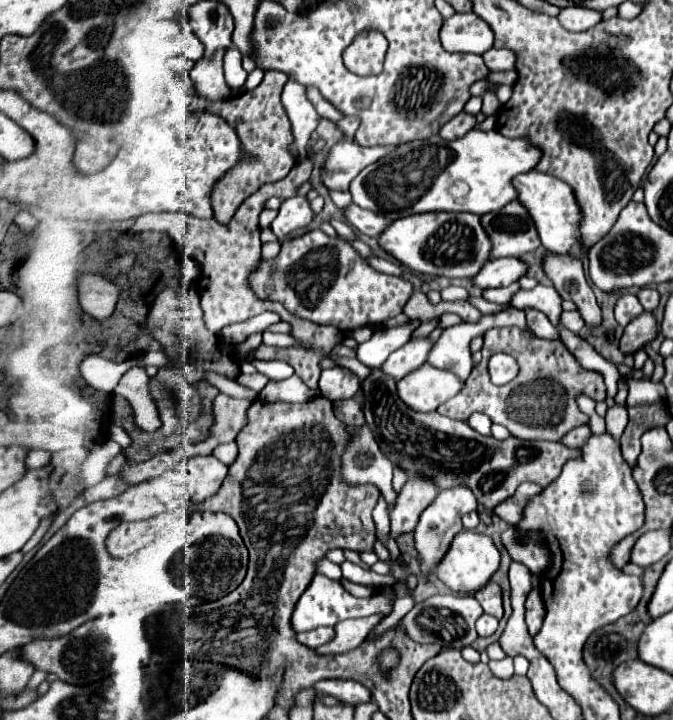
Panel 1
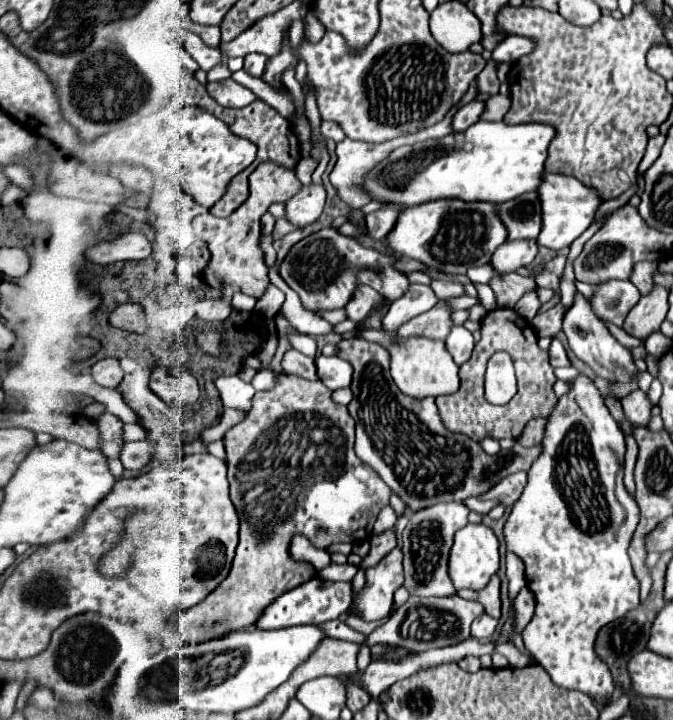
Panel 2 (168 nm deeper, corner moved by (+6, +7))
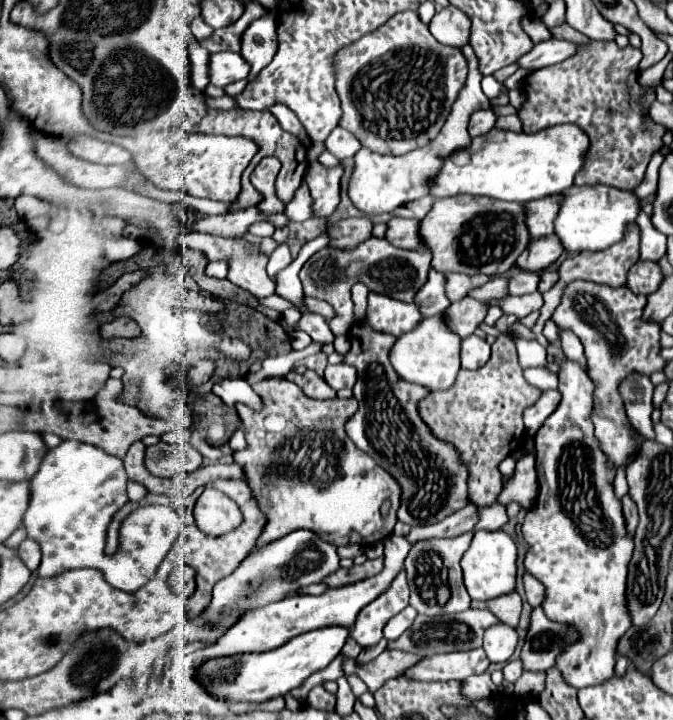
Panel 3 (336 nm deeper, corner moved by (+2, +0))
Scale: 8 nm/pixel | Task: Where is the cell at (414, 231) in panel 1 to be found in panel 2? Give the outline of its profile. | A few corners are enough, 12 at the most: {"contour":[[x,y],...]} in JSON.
{"contour":[[441,199],[399,213],[385,245],[443,273],[491,261],[495,203]]}

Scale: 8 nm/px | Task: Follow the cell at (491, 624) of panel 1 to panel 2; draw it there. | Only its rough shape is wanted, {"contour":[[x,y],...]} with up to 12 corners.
{"contour":[[487,613],[479,615],[471,625],[471,635],[491,639],[497,619]]}

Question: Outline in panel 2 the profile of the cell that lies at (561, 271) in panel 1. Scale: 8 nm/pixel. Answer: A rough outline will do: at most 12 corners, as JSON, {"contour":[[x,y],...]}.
{"contour":[[575,293],[563,319],[571,351],[617,397],[637,389],[637,367]]}

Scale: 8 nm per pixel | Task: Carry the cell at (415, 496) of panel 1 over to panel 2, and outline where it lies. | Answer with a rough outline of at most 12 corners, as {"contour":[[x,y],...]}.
{"contour":[[395,525],[371,537],[371,549],[361,567],[375,567],[397,547]]}

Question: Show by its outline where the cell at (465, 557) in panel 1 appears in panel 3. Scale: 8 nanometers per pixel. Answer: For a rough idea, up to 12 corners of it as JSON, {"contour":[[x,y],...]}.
{"contour":[[479,530],[461,560],[473,600],[515,590],[517,546]]}

